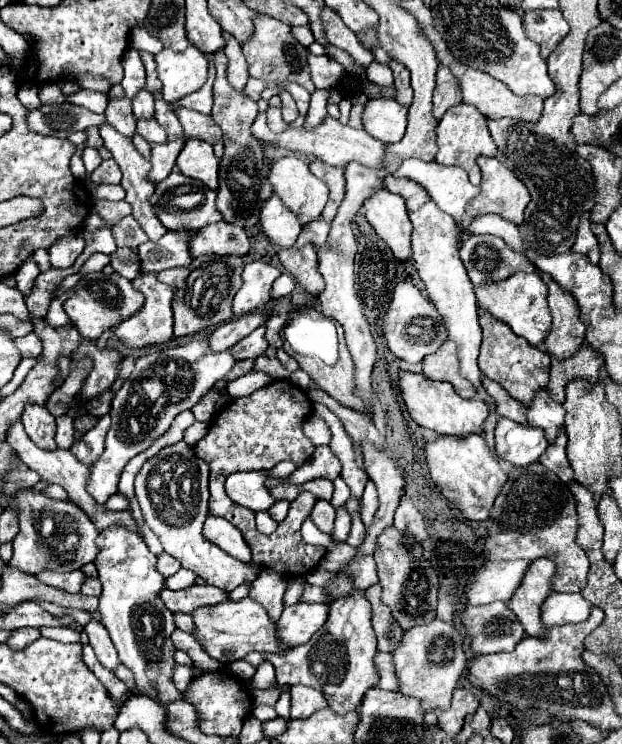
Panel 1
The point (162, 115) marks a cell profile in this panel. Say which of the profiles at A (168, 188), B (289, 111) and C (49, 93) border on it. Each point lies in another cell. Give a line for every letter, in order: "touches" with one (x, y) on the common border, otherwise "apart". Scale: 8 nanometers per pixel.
A: apart
B: apart
C: apart

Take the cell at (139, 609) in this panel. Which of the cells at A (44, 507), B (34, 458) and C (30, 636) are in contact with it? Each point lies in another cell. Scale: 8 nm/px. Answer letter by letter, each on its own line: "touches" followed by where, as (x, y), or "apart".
A: touches (96, 546)
B: touches (122, 525)
C: apart

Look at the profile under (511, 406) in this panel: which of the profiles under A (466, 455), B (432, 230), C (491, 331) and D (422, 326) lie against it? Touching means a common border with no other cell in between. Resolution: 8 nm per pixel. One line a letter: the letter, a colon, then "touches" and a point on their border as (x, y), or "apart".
A: apart
B: touches (489, 396)
C: touches (505, 390)
D: apart

